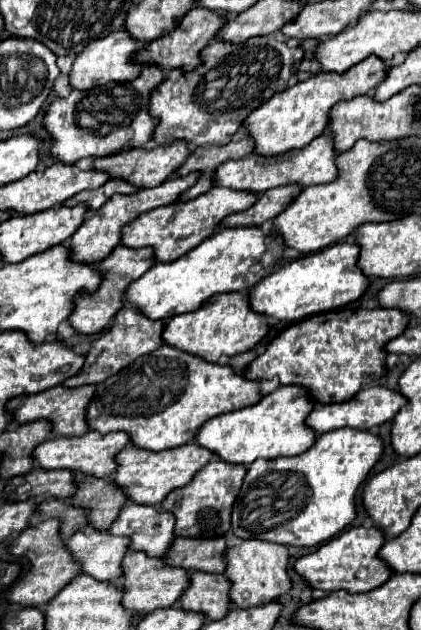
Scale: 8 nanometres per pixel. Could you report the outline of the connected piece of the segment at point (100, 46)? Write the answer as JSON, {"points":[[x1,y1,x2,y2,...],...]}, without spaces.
{"points":[[125,29,117,31,113,35,95,39,93,43,89,43,89,47,85,47,77,55,77,59,73,63,73,69,69,73,71,87,81,89,81,91,89,91,93,87,105,85,109,81,129,81,129,79,135,79,141,73,141,67,133,67,133,63,129,63,129,55,133,55,133,51,137,51,137,47,143,47,143,43,139,39,131,39,129,31,125,31]]}

